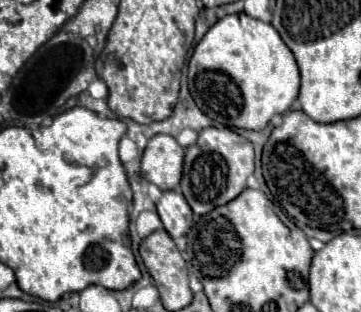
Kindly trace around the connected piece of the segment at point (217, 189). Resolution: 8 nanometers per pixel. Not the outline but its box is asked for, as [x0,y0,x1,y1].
[181,127,253,215]

